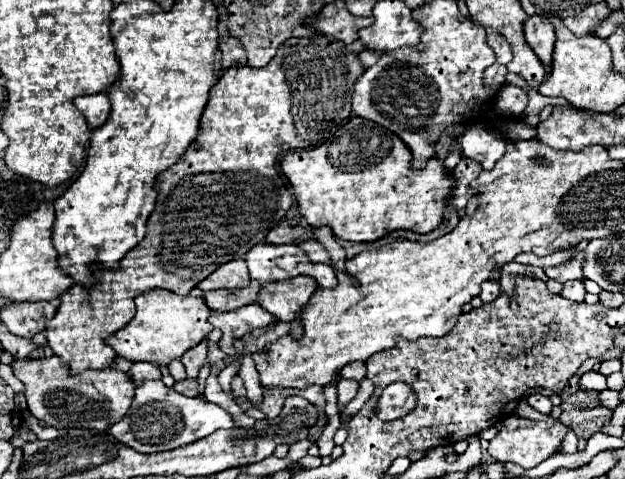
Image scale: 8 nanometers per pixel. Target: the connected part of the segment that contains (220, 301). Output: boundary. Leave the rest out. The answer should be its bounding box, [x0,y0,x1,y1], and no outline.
[203,280,261,312]

